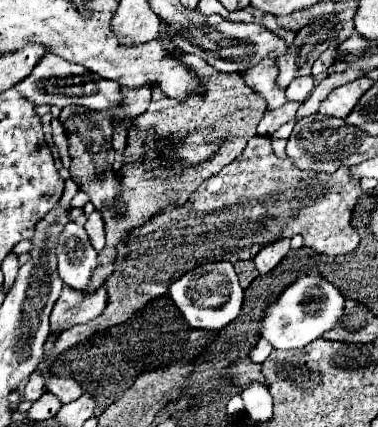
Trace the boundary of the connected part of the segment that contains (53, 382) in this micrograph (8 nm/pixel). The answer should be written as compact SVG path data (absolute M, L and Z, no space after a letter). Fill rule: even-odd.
M51 368L45 370L45 386L51 394L55 394L61 404L69 404L73 400L77 400L83 394L81 385L73 380L73 378L62 378L59 376L51 376Z

